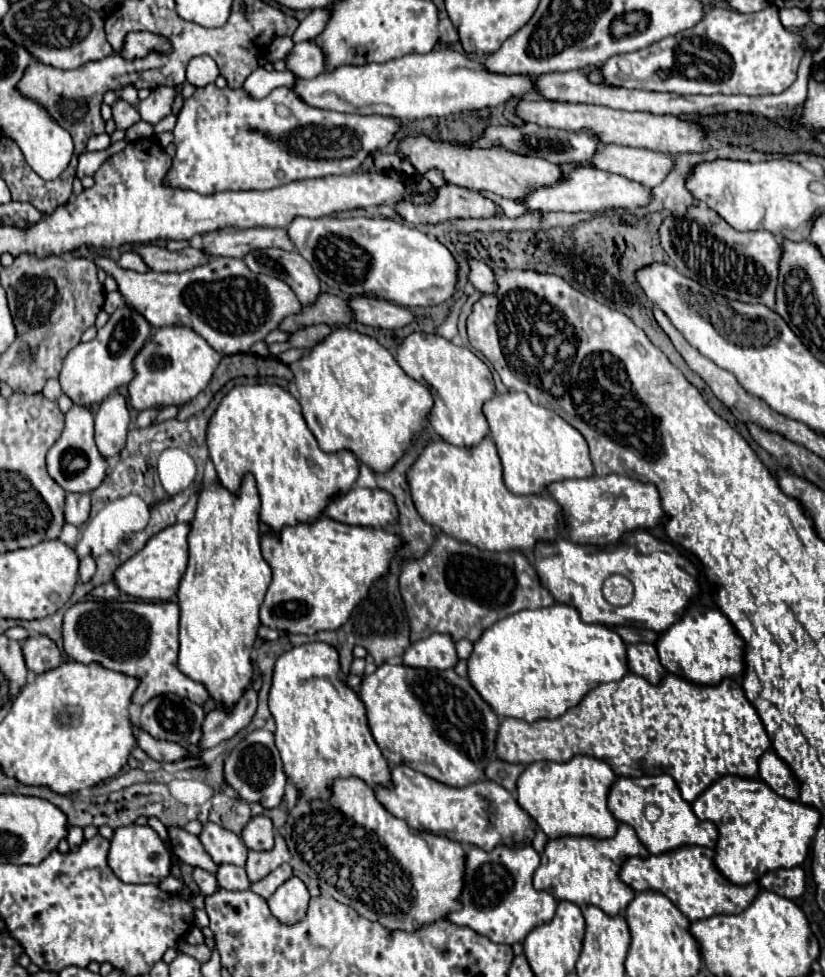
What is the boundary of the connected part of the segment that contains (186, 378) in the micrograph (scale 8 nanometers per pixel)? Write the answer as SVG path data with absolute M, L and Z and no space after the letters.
M162 327L136 355L136 379L128 385L132 407L136 411L148 407L184 405L192 401L212 379L222 355L216 353L198 333L188 327Z

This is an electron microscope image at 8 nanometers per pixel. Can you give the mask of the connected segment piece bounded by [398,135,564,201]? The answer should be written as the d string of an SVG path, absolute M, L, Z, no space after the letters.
M408 137L400 143L400 155L404 155L420 173L438 167L448 183L468 187L474 191L492 191L506 199L526 199L540 187L552 187L564 179L560 165L548 163L546 159L532 159L526 155L508 155L508 151L494 149L464 149L462 145L434 143L428 137Z

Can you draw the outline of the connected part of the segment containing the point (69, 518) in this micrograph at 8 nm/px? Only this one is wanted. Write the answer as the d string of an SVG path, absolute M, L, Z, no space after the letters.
M68 493L64 507L66 523L82 525L90 515L90 493Z

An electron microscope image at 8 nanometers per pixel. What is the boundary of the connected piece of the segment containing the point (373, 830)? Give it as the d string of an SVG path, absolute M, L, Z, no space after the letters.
M336 779L328 801L298 799L284 825L284 839L288 843L292 855L290 865L294 869L316 879L322 893L332 895L336 901L352 907L370 921L378 921L390 931L402 929L414 933L460 909L458 899L464 889L466 867L466 851L462 845L434 833L426 833L426 839L420 837L406 825L406 821L386 811L376 799L374 789L362 779Z

